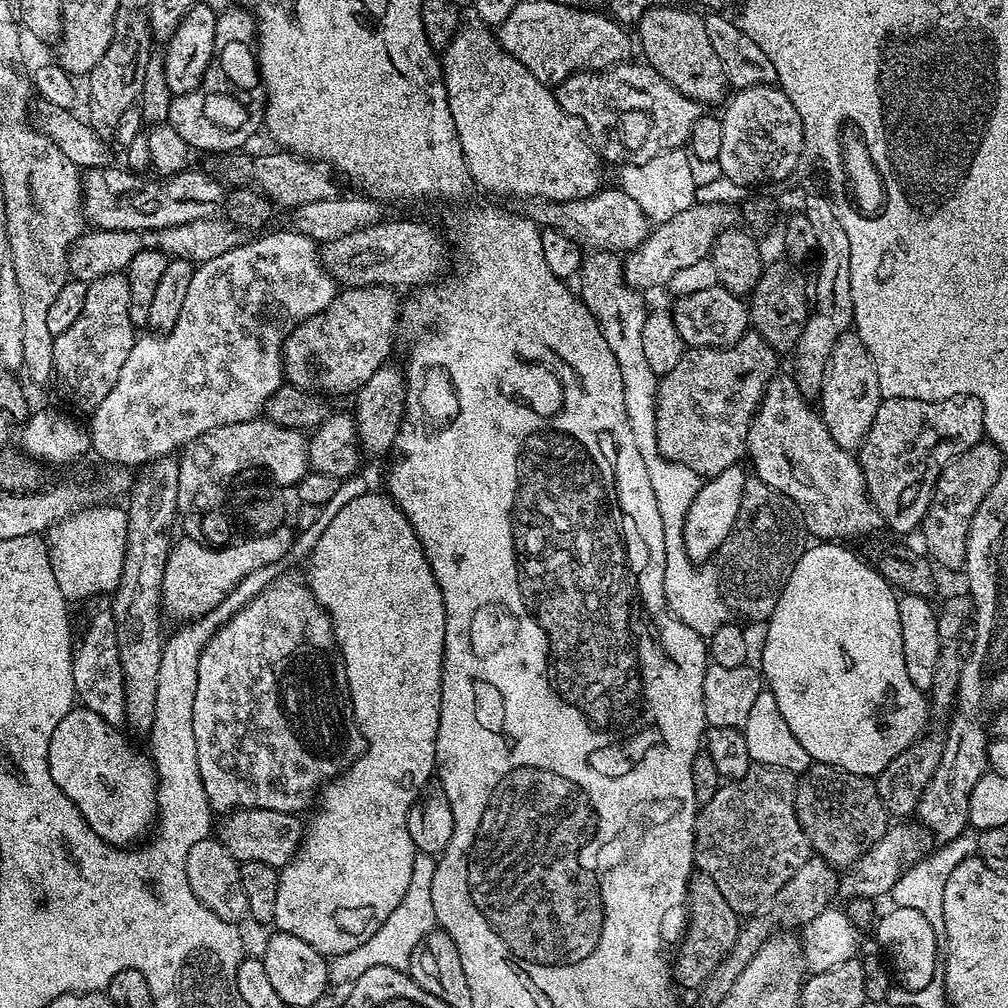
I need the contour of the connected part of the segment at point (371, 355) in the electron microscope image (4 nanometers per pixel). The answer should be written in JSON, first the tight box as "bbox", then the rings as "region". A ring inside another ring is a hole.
{"bbox":[284,284,398,396],"region":[[[375,284],[365,288],[344,288],[337,291],[336,297],[318,314],[306,318],[286,338],[284,343],[284,379],[296,388],[315,392],[318,396],[344,396],[355,394],[374,374],[374,370],[385,367],[388,355],[392,352],[392,331],[398,328],[398,300],[391,287]]]}

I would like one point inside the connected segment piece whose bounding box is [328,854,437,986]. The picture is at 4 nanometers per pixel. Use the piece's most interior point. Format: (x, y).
(394, 942)

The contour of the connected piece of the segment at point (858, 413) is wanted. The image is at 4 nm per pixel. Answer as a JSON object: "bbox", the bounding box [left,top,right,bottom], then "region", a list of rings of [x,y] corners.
{"bbox":[818,330,881,451],"region":[[[849,330],[840,336],[832,348],[818,397],[819,411],[834,442],[848,451],[857,451],[874,422],[874,414],[878,414],[881,399],[878,370],[872,355],[860,336]]]}

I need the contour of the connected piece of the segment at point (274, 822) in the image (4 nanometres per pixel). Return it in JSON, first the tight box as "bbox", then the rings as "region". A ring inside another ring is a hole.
{"bbox":[218,808,305,869],"region":[[[238,808],[227,813],[218,824],[218,839],[230,850],[235,860],[241,862],[266,862],[266,866],[281,869],[289,864],[300,849],[304,838],[305,825],[294,812],[282,810],[258,810],[257,808]]]}

